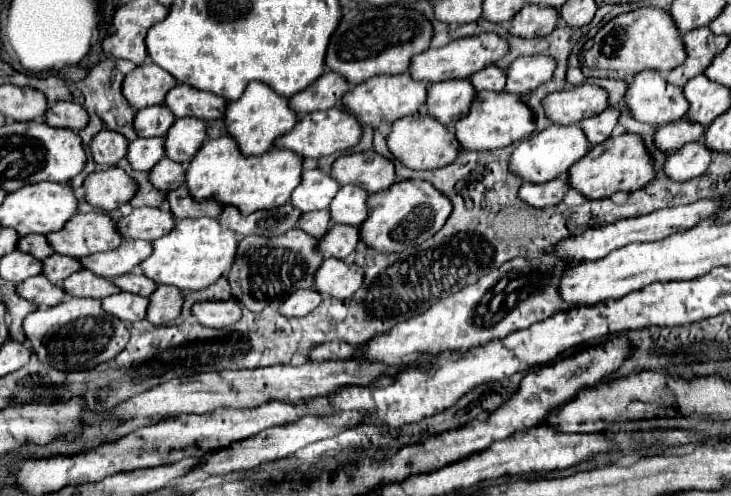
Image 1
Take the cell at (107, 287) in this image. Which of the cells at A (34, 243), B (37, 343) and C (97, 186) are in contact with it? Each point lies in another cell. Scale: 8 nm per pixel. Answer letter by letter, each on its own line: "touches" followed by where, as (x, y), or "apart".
A: apart
B: touches (83, 298)
C: apart

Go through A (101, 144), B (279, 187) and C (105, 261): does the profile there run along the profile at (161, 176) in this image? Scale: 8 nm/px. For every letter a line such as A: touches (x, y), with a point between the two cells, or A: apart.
A: apart
B: touches (184, 176)
C: apart

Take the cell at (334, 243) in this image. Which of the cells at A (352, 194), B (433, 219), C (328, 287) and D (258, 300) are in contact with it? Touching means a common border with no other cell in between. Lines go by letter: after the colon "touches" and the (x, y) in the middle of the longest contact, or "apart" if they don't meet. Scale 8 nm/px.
A: touches (345, 223)
B: touches (359, 234)
C: touches (334, 258)
D: touches (319, 250)

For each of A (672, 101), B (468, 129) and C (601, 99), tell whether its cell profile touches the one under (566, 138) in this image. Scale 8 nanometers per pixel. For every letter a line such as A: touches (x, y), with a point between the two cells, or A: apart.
A: apart
B: touches (522, 139)
C: touches (563, 124)

